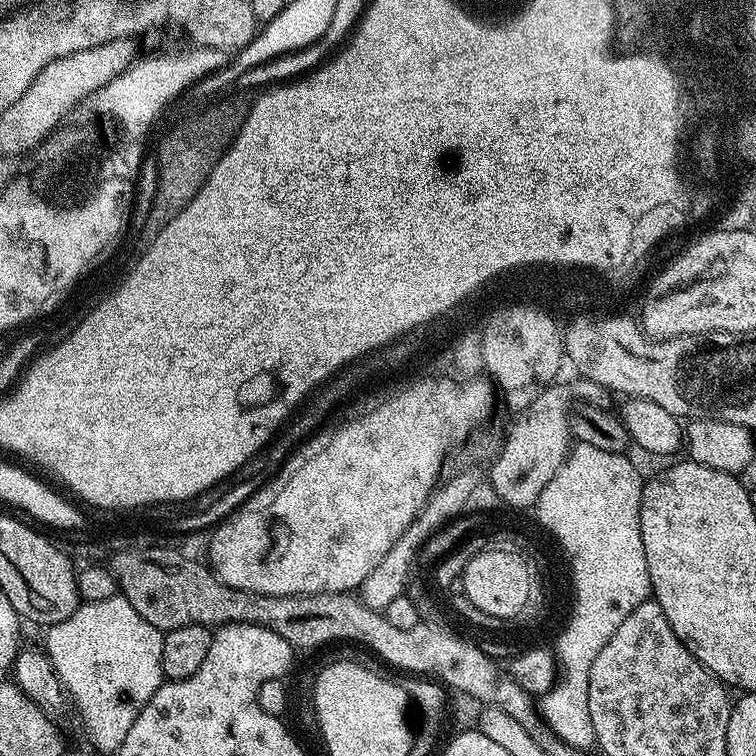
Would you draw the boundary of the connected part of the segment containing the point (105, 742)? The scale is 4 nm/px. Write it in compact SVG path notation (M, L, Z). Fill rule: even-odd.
M122 595L102 598L102 602L84 602L62 622L51 625L44 636L43 651L48 653L48 661L54 666L64 691L76 703L84 724L88 727L87 742L97 753L114 754L126 742L126 734L130 734L130 726L134 726L134 718L154 698L166 677L162 670L162 642L164 633L150 626L134 606Z

